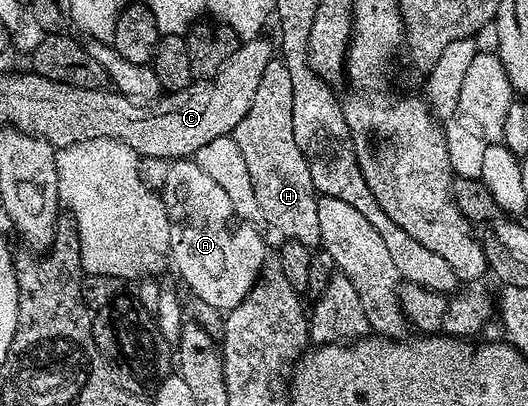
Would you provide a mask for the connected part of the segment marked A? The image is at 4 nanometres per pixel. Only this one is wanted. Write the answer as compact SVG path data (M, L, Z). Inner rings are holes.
M176 159L164 173L164 189L162 196L166 215L170 223L170 261L180 272L182 280L188 284L189 289L198 297L201 304L208 305L217 311L227 311L238 307L242 299L253 289L262 276L266 264L264 258L264 241L255 224L243 221L230 207L230 199L202 167L196 165L192 159Z

